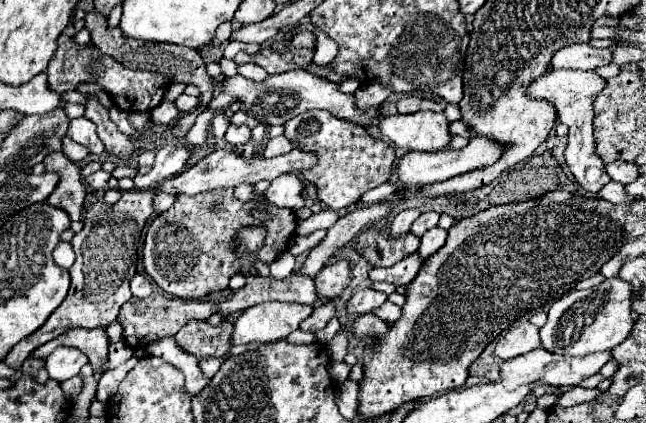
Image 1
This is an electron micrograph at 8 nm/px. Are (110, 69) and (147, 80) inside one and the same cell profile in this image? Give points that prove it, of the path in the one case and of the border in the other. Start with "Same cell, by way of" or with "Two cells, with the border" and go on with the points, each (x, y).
Same cell, by way of (123, 84)

